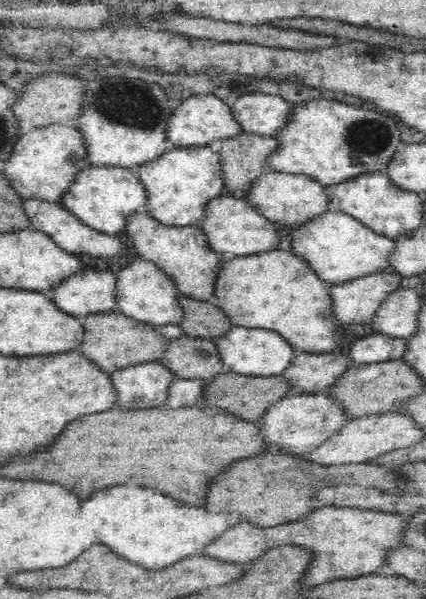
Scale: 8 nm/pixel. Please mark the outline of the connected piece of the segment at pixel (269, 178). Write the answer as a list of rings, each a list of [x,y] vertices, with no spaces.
[[[273,171],[263,173],[249,185],[249,189],[241,196],[270,222],[275,223],[276,221],[290,229],[303,225],[309,218],[315,217],[328,209],[328,195],[326,195],[325,188],[320,183],[308,176],[296,176],[290,173]]]

